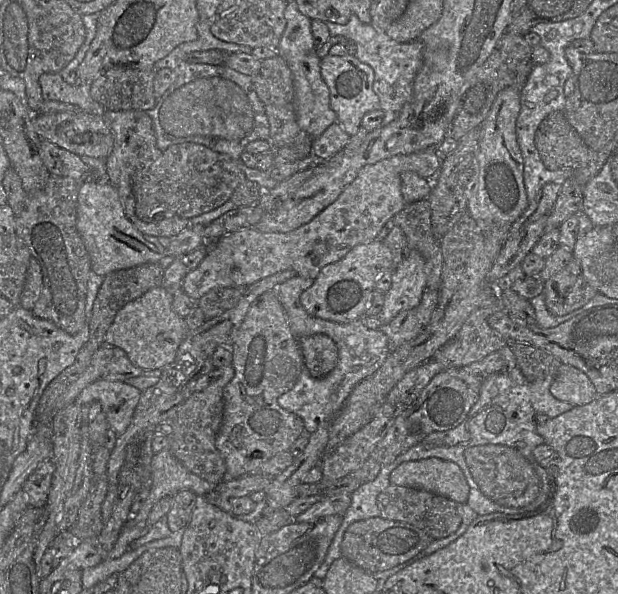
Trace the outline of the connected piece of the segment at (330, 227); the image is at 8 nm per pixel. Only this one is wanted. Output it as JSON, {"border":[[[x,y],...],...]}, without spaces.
{"border":[[[438,146],[434,148],[429,148],[420,152],[408,154],[408,155],[395,155],[393,157],[387,158],[385,160],[378,161],[374,164],[368,164],[363,166],[356,178],[345,187],[345,189],[342,191],[342,193],[339,195],[339,197],[331,203],[329,206],[327,206],[324,210],[322,210],[316,217],[314,217],[310,222],[307,224],[287,233],[282,232],[261,232],[254,227],[251,228],[243,228],[238,231],[232,232],[226,236],[221,237],[218,241],[216,241],[216,244],[212,247],[212,249],[209,251],[206,258],[203,260],[203,262],[200,264],[200,266],[193,270],[189,271],[183,281],[183,290],[184,292],[191,298],[194,299],[200,299],[201,297],[207,295],[210,291],[222,288],[222,287],[248,287],[256,282],[259,282],[265,278],[268,278],[274,274],[277,274],[281,271],[285,270],[294,270],[297,274],[297,276],[302,278],[311,278],[316,279],[319,275],[321,269],[331,263],[337,262],[338,260],[342,259],[353,247],[360,245],[360,244],[367,244],[377,239],[379,233],[385,226],[385,224],[394,218],[394,216],[399,213],[407,204],[403,198],[402,192],[401,192],[401,178],[400,175],[403,172],[414,172],[418,174],[419,176],[426,178],[428,180],[433,179],[434,176],[437,174],[438,170],[441,166],[441,159],[442,155],[438,153]]]}

